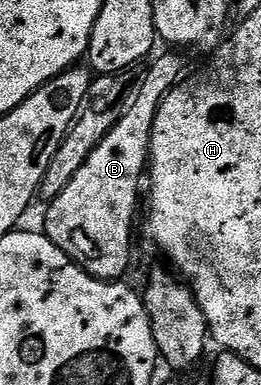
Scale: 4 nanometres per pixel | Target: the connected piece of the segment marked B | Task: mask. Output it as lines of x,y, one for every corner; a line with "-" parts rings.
166,50
163,56
155,55
149,61
150,69
142,76
136,102
132,102
124,118
120,118
100,145
92,150
68,186
47,205
42,226
44,234
97,280
121,281
125,277
122,275
130,268
130,243
134,240
138,187
141,184
143,187
148,172
152,126
156,122
160,102
164,102
166,95
187,71
185,62
177,55
181,56
177,51

